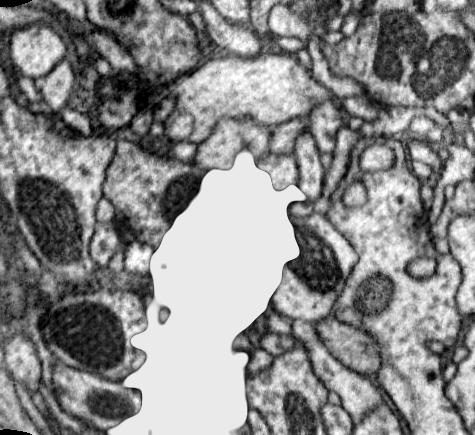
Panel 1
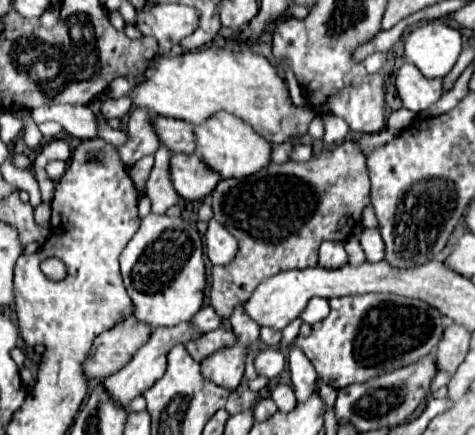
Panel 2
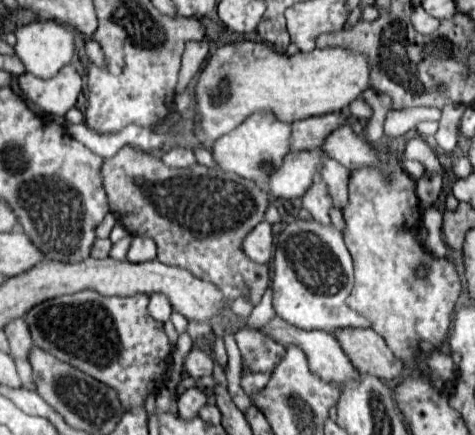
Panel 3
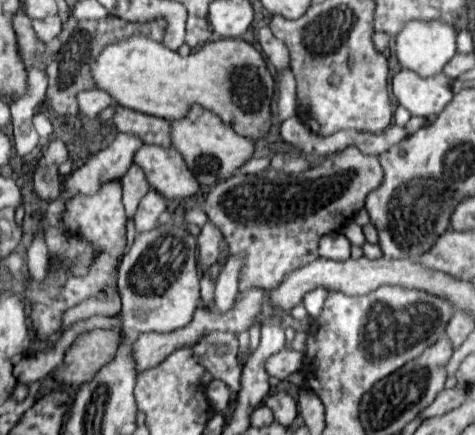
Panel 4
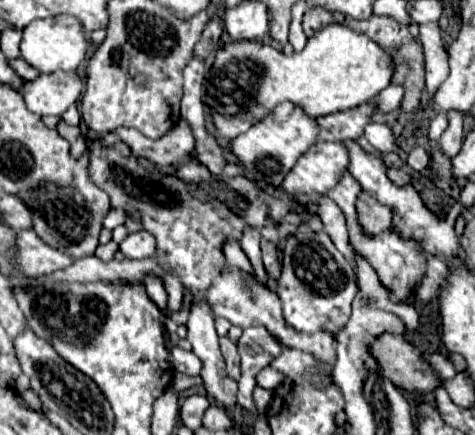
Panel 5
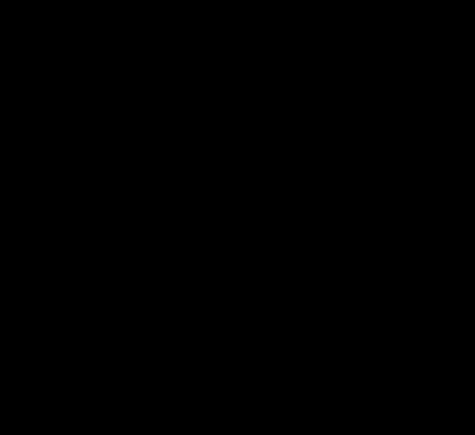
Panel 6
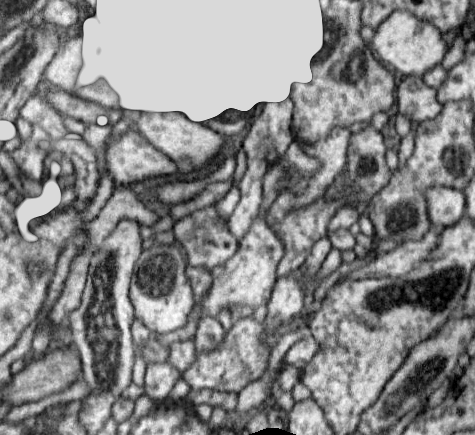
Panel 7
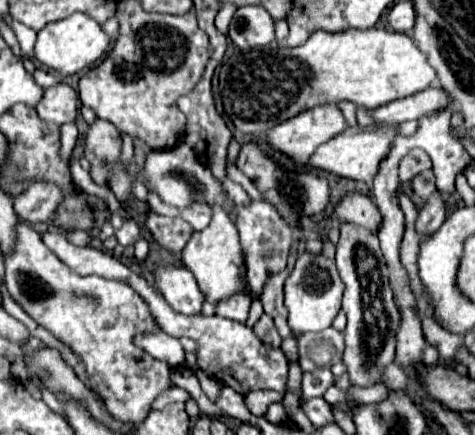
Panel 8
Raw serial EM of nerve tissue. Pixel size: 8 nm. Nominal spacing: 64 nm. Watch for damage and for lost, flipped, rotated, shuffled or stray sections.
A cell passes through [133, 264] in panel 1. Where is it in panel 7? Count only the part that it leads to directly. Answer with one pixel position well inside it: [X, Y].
[341, 240]

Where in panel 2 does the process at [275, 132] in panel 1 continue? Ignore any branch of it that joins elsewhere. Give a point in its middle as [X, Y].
[176, 134]

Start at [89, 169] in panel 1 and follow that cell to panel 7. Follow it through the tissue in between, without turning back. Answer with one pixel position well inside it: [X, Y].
[444, 154]

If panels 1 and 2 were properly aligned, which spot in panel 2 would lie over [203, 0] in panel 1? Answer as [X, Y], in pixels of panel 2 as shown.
[271, 0]

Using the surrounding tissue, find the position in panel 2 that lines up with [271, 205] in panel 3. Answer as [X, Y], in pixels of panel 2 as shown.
[203, 205]

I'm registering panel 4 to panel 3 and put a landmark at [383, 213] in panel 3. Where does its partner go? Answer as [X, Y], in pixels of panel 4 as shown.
[91, 213]

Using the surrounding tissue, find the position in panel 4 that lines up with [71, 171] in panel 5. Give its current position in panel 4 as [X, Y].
[403, 171]

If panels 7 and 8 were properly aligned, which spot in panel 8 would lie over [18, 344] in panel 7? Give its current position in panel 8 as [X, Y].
[456, 344]

